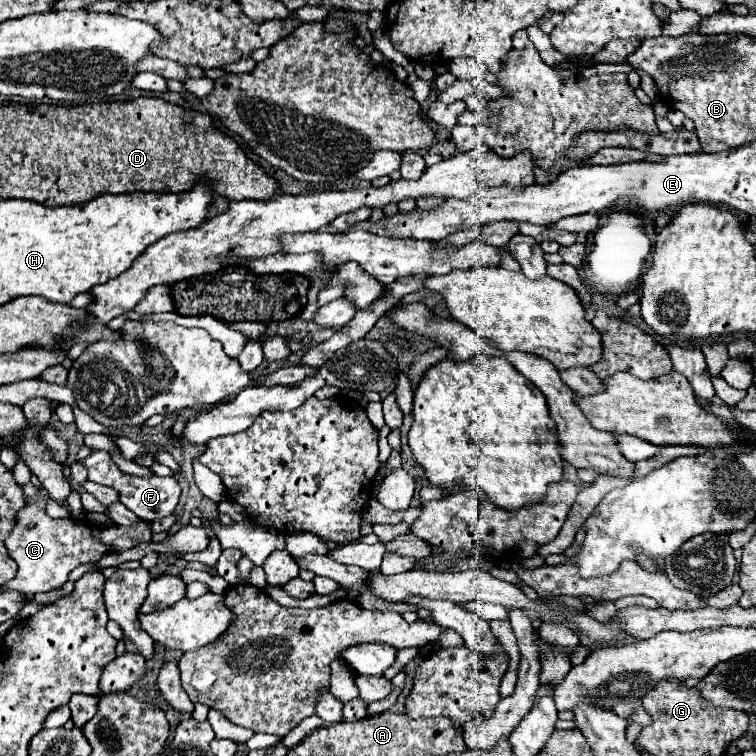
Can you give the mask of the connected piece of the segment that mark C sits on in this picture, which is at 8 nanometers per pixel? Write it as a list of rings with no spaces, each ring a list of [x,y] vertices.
[[[27,503],[19,509],[15,517],[15,527],[11,535],[5,539],[7,553],[17,563],[17,577],[7,581],[3,589],[17,589],[23,595],[37,595],[61,589],[69,577],[69,573],[87,563],[97,563],[103,555],[127,551],[139,543],[151,543],[151,523],[139,521],[131,527],[123,525],[105,525],[99,527],[89,519],[53,519],[45,513],[43,507],[35,503]]]

